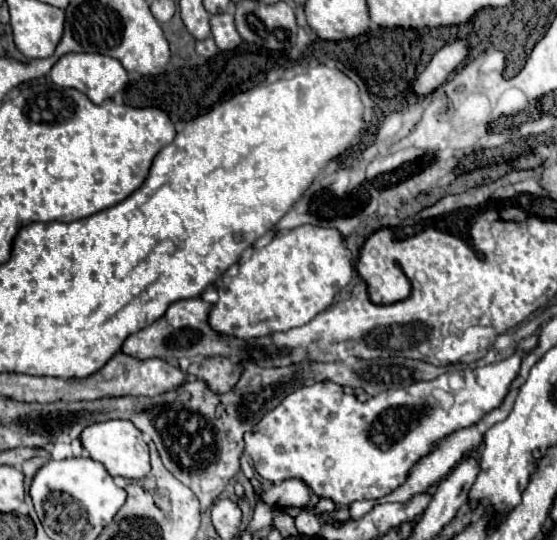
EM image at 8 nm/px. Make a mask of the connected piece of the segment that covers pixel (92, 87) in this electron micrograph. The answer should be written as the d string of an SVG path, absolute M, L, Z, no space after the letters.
M66 53L66 55L62 55L54 63L54 67L50 71L50 79L60 87L74 87L74 89L82 91L96 105L114 97L114 93L122 91L128 83L128 75L126 75L124 67L120 65L120 61L114 57L108 57L108 55L100 55L100 53Z

